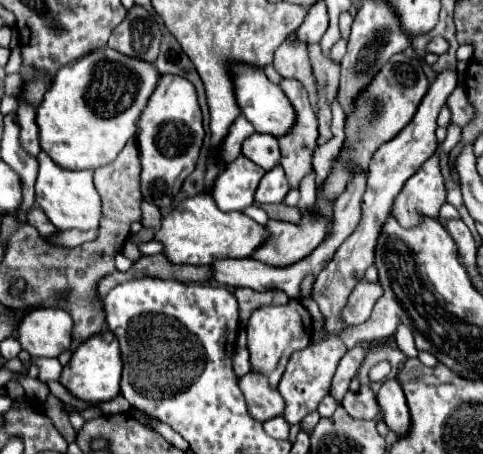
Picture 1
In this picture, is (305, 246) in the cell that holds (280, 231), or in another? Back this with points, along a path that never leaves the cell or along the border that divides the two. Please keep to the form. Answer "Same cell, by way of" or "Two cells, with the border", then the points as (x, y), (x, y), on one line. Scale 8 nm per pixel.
Same cell, by way of (294, 230)

